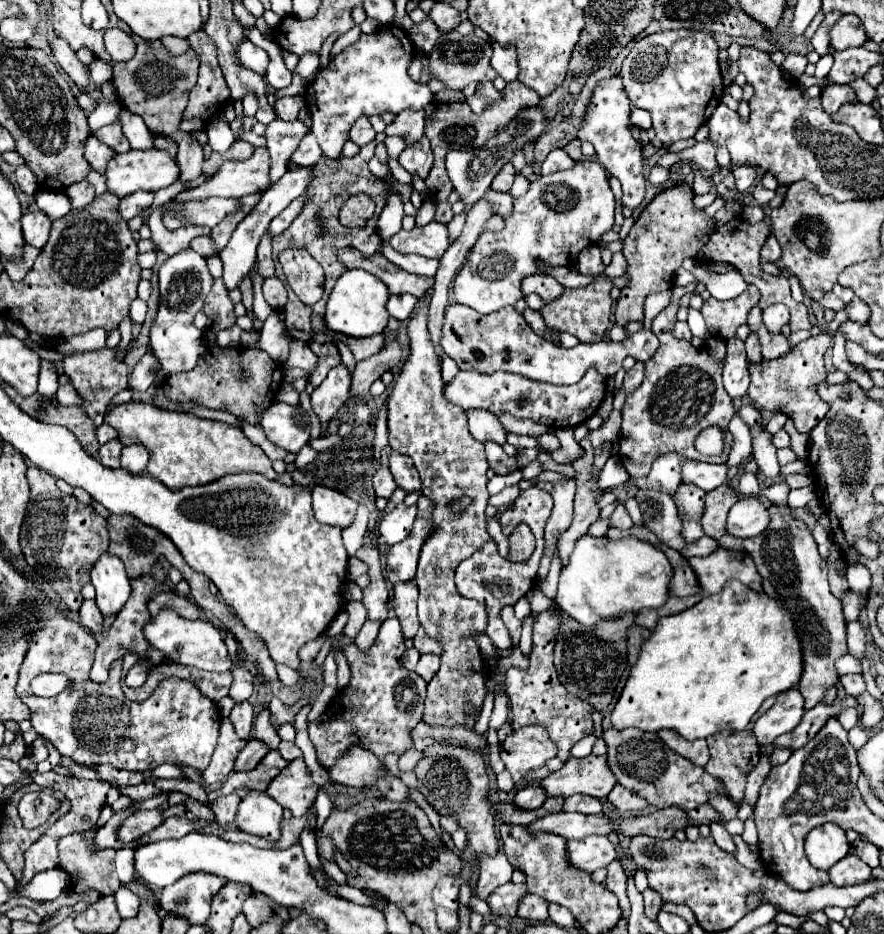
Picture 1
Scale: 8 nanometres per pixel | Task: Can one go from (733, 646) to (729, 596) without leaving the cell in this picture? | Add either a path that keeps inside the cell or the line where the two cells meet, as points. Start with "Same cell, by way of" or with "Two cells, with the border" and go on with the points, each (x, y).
Same cell, by way of (730, 644)

